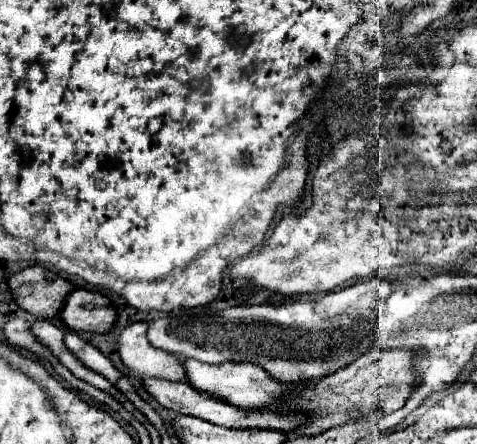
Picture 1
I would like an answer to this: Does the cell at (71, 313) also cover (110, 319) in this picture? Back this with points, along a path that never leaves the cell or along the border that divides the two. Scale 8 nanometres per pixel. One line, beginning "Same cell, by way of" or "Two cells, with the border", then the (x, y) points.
Same cell, by way of (91, 319)

